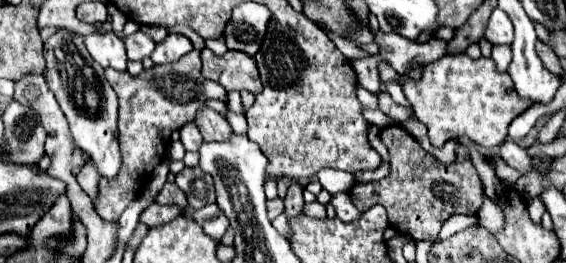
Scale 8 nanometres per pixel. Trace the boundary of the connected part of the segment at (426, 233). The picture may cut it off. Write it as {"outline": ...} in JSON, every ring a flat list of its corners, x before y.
{"outline":[[402,126,382,128,380,140,390,154,390,174,378,182,356,182,352,186,350,198,360,212,372,208,374,204,382,204,388,212,390,226,396,228,398,234,406,234,416,242,436,242,442,224,452,214,478,214,484,200,484,190,466,146,460,144,456,148,456,162,444,166,432,154,428,154]]}

